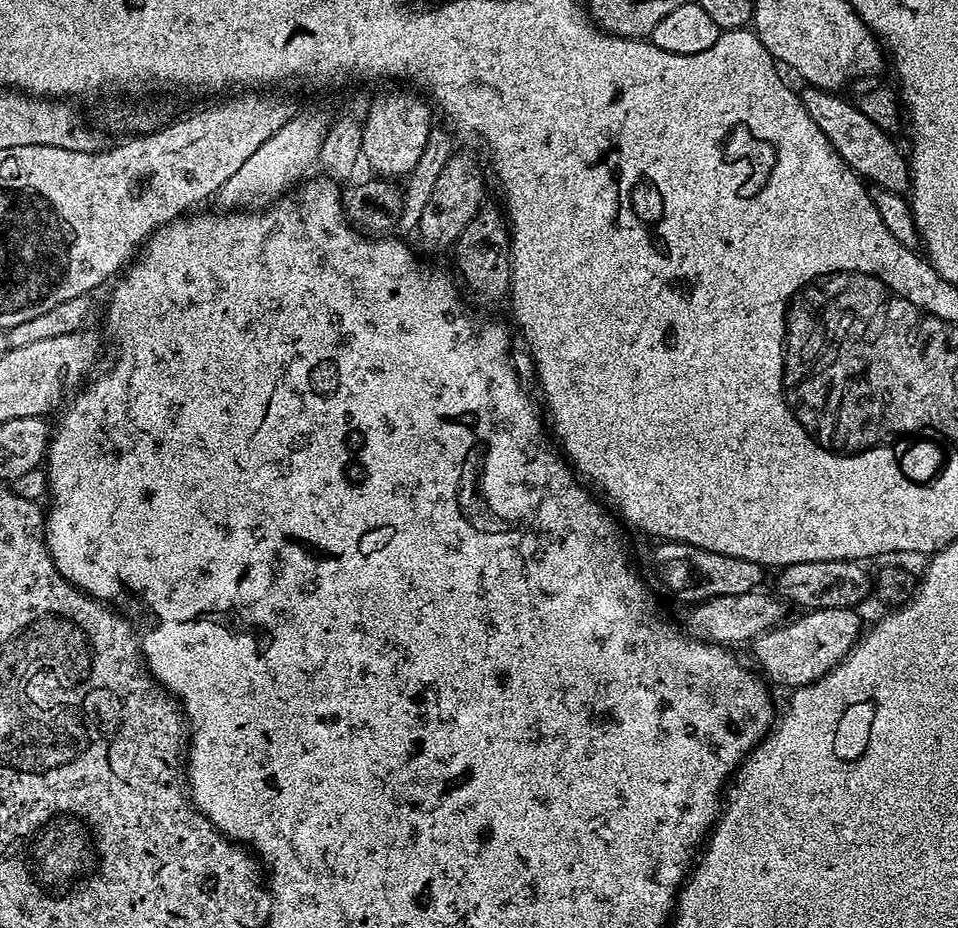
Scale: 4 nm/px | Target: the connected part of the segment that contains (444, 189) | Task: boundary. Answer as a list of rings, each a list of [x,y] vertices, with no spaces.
[[[454,154],[442,166],[442,174],[438,174],[438,182],[434,182],[434,190],[430,194],[430,202],[422,210],[422,218],[418,229],[418,237],[428,248],[451,249],[460,239],[462,230],[478,215],[484,200],[484,176],[480,173],[480,164],[472,156]]]

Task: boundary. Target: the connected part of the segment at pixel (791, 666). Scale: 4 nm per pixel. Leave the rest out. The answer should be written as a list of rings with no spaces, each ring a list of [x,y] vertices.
[[[814,608],[800,614],[804,616],[797,620],[789,619],[780,627],[763,632],[750,644],[755,667],[773,685],[785,684],[788,690],[813,684],[837,668],[855,647],[862,635],[858,613],[856,608]]]

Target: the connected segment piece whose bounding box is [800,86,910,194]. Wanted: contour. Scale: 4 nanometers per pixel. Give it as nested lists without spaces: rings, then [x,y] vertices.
[[[805,87],[800,92],[800,101],[806,106],[810,118],[818,125],[818,130],[826,134],[826,138],[838,150],[840,157],[851,166],[856,175],[863,178],[869,185],[885,188],[891,192],[907,193],[910,188],[910,164],[900,153],[893,137],[884,132],[862,110],[858,110],[851,99],[844,100],[835,91],[826,88]]]

